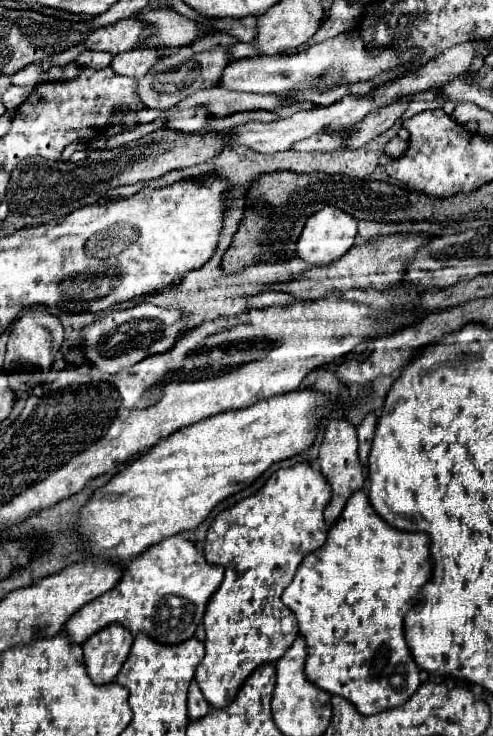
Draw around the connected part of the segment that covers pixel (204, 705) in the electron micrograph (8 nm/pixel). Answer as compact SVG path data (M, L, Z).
M192 680L190 684L190 692L188 692L188 714L190 714L190 720L198 720L198 718L204 718L210 710L210 704L204 700L198 684Z

